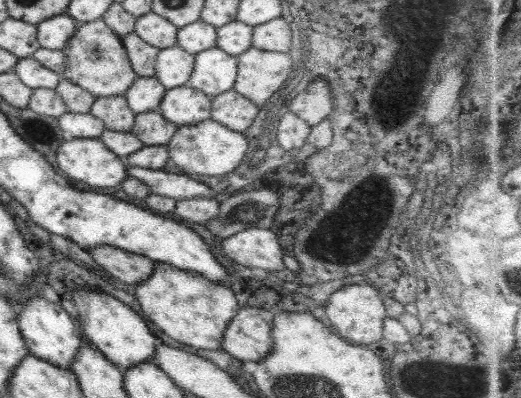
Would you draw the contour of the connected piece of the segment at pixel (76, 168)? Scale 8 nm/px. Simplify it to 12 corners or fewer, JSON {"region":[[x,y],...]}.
{"region":[[66,137],[55,158],[65,174],[94,188],[127,178],[100,139]]}

